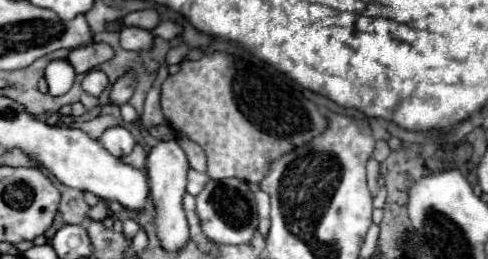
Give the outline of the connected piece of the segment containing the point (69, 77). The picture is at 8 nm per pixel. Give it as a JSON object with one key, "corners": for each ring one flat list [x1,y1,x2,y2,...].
{"corners":[[54,59,46,65,44,69,44,79,50,87,50,95,64,95,66,91,70,91,70,87,74,85,76,79,76,71,74,67,70,67,72,63,68,59]]}

